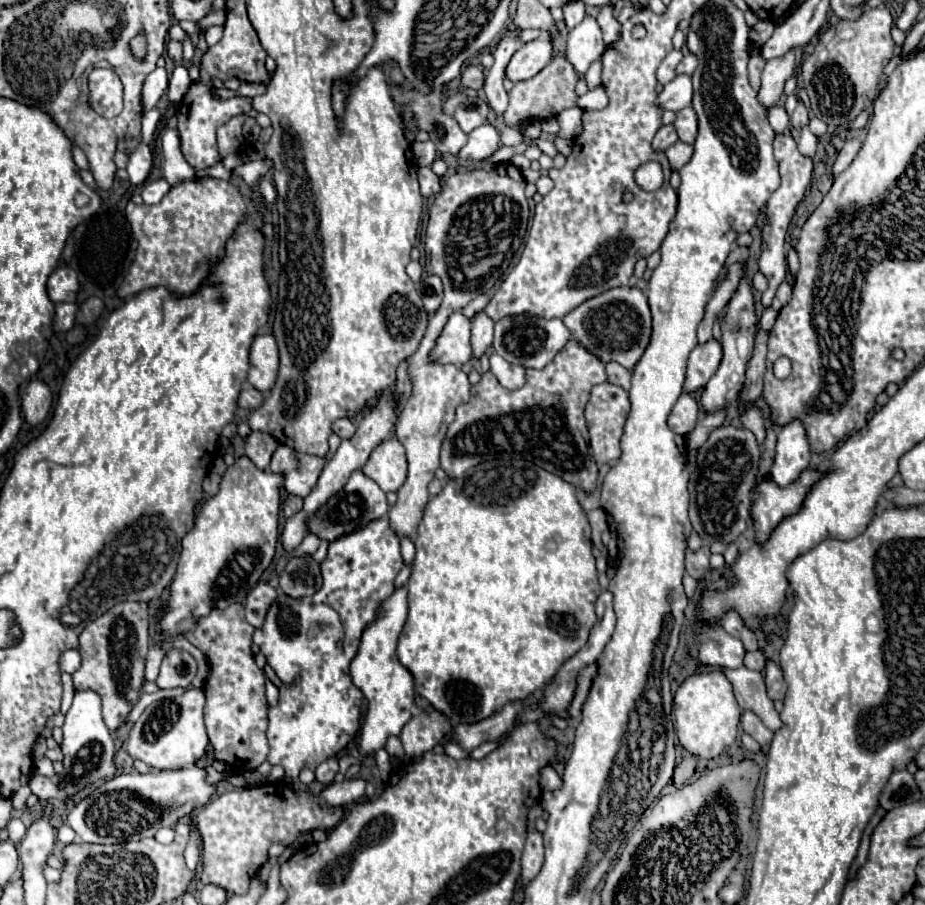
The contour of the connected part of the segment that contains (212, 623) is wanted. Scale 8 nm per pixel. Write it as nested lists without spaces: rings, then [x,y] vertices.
[[[233,603],[227,609],[213,609],[207,617],[201,617],[197,629],[187,633],[185,639],[199,647],[209,663],[211,673],[205,683],[205,725],[209,741],[215,749],[215,757],[241,771],[257,769],[269,755],[267,743],[267,699],[265,699],[265,675],[255,665],[251,653],[251,637],[255,627],[245,621],[243,605]]]

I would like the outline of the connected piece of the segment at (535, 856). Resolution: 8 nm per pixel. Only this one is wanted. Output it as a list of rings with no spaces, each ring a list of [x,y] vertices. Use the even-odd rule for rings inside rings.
[[[533,829],[527,833],[527,843],[521,859],[523,885],[527,885],[541,871],[541,867],[543,867],[543,833]]]

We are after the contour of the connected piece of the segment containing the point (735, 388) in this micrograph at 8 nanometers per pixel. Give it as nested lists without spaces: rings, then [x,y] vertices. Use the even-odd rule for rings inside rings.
[[[741,281],[739,289],[733,293],[731,301],[727,303],[727,313],[725,319],[721,321],[721,345],[723,345],[723,361],[717,369],[717,373],[709,379],[709,383],[703,387],[701,393],[701,407],[705,413],[715,413],[721,407],[729,407],[745,381],[745,365],[751,359],[753,353],[753,337],[757,333],[757,317],[755,317],[755,307],[753,307],[753,293],[749,283]]]

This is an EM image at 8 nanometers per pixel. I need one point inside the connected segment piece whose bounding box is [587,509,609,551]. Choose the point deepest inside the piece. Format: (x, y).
(598, 518)

